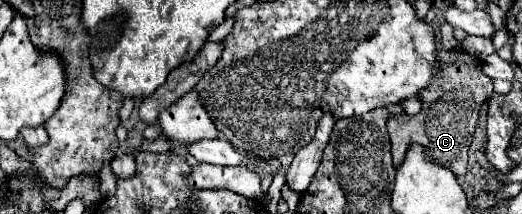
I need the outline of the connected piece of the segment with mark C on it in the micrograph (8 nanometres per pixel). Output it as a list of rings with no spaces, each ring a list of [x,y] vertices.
[[[441,50],[439,58],[439,72],[429,82],[429,86],[419,92],[423,110],[417,116],[391,116],[387,122],[387,130],[391,136],[391,154],[393,164],[399,166],[405,160],[405,152],[413,144],[421,144],[425,148],[427,160],[449,168],[455,176],[463,176],[467,170],[467,152],[475,132],[475,124],[479,118],[481,106],[493,96],[493,82],[481,72],[481,62],[475,56],[463,50]]]

